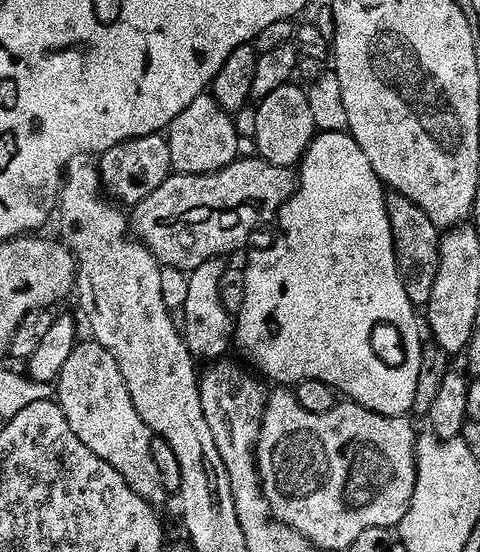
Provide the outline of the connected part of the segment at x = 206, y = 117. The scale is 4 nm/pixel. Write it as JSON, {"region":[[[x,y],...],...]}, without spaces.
{"region":[[[211,95],[195,99],[183,115],[170,123],[167,140],[171,147],[171,163],[178,174],[207,175],[223,171],[231,162],[238,160],[241,137],[237,134],[234,118]]]}

